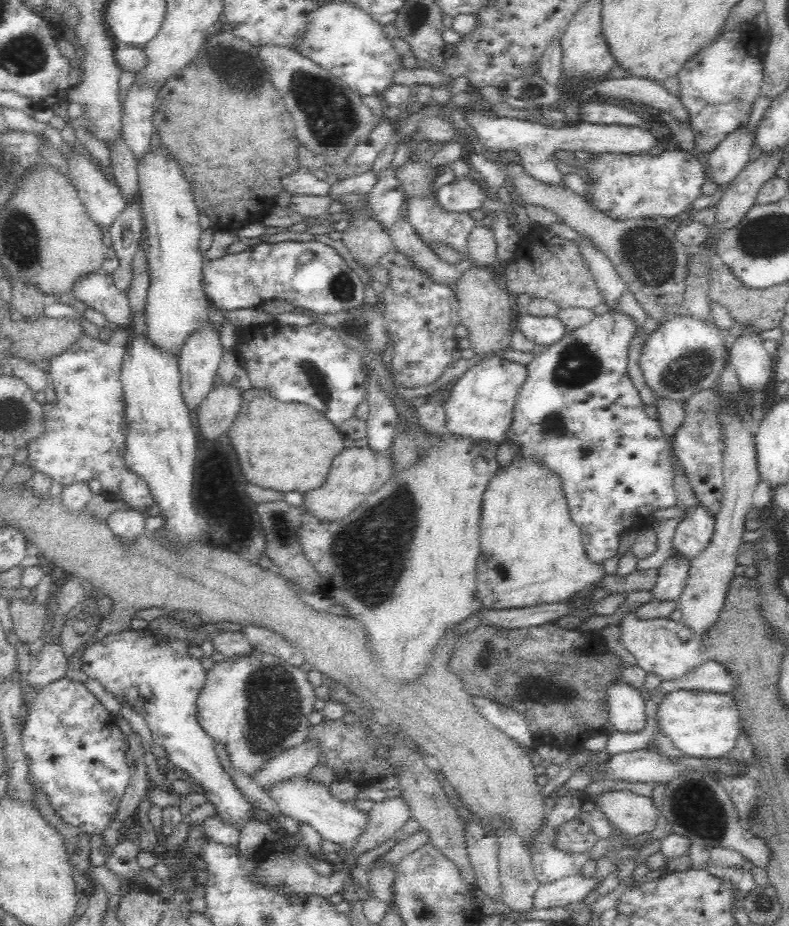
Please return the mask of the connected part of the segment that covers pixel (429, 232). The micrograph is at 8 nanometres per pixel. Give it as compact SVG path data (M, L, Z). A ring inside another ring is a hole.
M409 158L396 169L396 175L403 186L404 194L406 194L406 210L408 210L408 219L412 221L414 229L420 233L420 237L427 244L433 245L434 242L443 242L444 245L452 247L461 254L468 254L468 236L472 229L477 225L477 220L472 218L468 212L450 211L442 207L442 203L436 197L436 186L434 180L439 176L442 166L435 167L428 164L428 160L414 160Z

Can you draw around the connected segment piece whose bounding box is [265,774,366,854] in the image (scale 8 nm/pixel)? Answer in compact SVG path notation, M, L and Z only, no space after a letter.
M307 774L270 783L265 788L265 792L270 800L274 800L280 814L294 818L299 823L310 823L320 835L320 839L329 840L336 844L342 843L348 854L351 844L362 832L366 822L365 811L360 811L354 807L351 801L343 801L334 797L332 791L330 791L330 784L326 786L320 780L312 780Z

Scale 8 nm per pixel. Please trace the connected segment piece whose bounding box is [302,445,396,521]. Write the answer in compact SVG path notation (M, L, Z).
M370 445L346 448L334 458L326 485L302 495L302 508L321 520L342 520L361 506L372 492L377 492L395 472L391 449L381 452L373 450Z

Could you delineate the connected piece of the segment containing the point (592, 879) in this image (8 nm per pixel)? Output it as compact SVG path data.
M580 871L563 876L554 882L542 883L534 894L534 908L568 906L580 902L600 886L598 876L586 876Z

